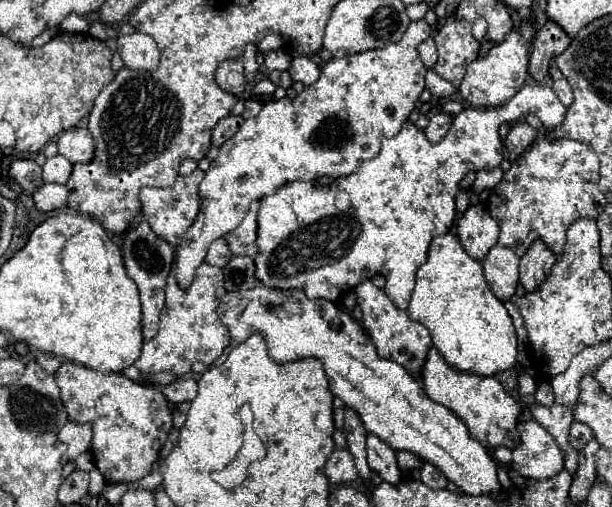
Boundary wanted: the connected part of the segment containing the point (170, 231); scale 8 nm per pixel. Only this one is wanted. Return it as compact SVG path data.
M195 169L187 177L177 177L177 181L171 187L145 187L139 193L141 209L143 209L143 219L151 225L151 229L163 237L169 245L179 247L183 233L189 229L189 225L195 221L199 209L201 209L201 199L199 199L199 183L203 181L205 171Z

